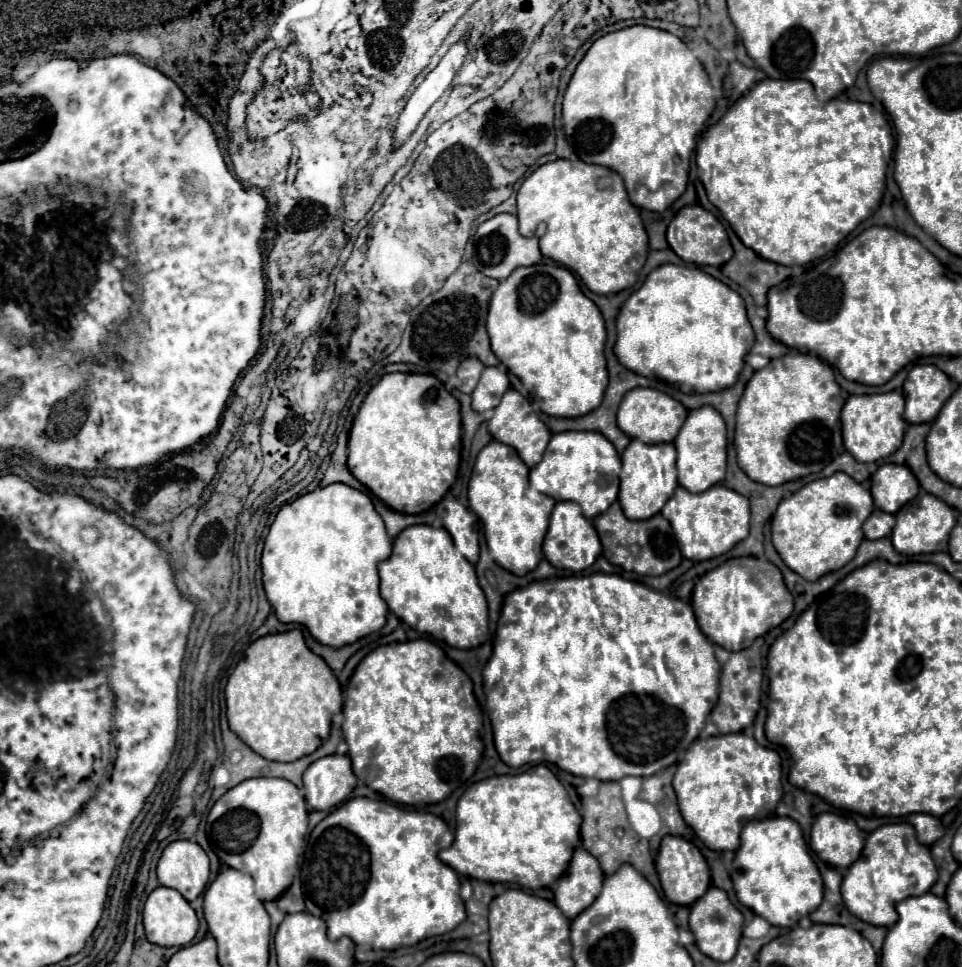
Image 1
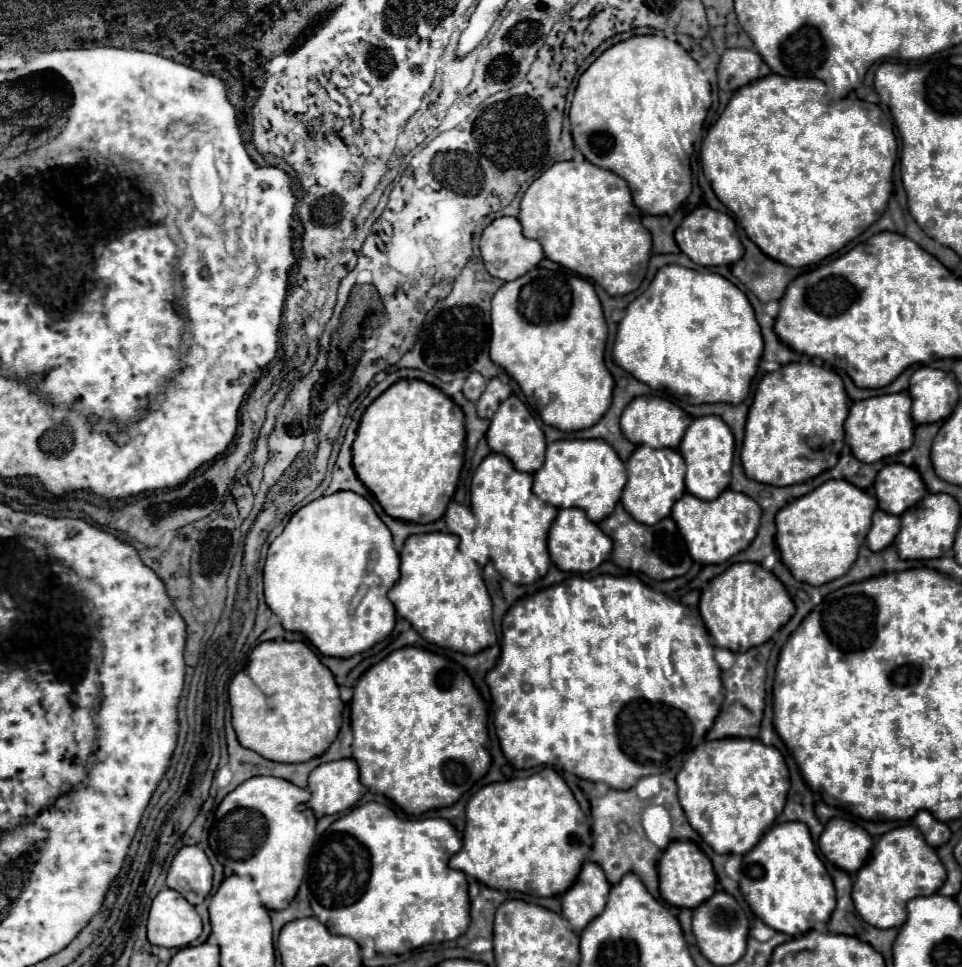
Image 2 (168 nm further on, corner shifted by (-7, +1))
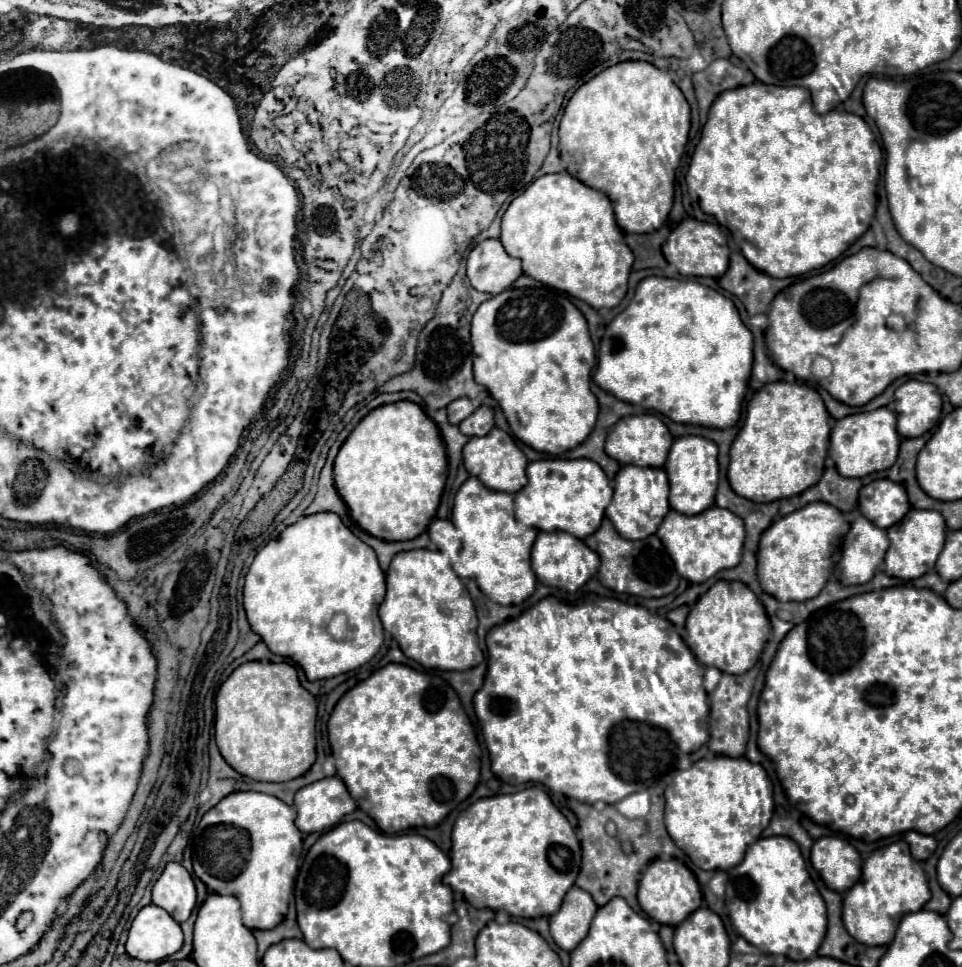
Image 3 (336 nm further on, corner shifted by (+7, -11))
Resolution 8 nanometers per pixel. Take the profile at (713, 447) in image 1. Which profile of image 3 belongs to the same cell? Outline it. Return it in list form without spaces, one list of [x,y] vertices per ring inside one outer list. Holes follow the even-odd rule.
[[[677,437],[667,463],[665,473],[669,477],[671,493],[669,493],[669,505],[677,513],[683,515],[699,515],[701,511],[713,507],[715,503],[715,491],[717,491],[717,477],[719,477],[719,465],[717,465],[717,445],[705,437]]]

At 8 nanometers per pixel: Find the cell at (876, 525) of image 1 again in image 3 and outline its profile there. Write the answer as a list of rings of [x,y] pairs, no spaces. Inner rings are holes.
[[[865,517],[853,519],[841,545],[841,559],[833,567],[833,577],[841,585],[867,583],[881,567],[887,549],[889,537],[885,529],[875,527]]]

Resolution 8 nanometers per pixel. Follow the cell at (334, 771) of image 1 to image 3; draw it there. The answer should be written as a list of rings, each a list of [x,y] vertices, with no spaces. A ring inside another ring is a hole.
[[[325,777],[295,793],[295,825],[303,833],[331,829],[355,809],[357,803],[339,777]]]

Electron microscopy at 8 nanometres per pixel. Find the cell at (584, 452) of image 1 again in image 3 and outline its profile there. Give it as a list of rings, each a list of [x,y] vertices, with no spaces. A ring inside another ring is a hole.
[[[541,459],[527,465],[527,487],[515,493],[515,519],[539,531],[565,531],[577,539],[595,533],[613,497],[603,469],[589,459]]]

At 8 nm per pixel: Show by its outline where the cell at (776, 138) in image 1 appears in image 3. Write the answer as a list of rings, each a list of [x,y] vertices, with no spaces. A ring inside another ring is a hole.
[[[755,81],[745,87],[735,87],[729,91],[723,91],[709,109],[709,119],[701,131],[701,139],[695,147],[695,153],[691,157],[691,165],[687,171],[687,185],[691,191],[699,195],[699,207],[703,213],[713,215],[719,225],[727,227],[739,245],[745,259],[759,271],[771,275],[771,277],[795,277],[805,275],[813,269],[821,269],[827,263],[835,261],[851,243],[855,243],[871,225],[871,219],[875,215],[877,203],[877,179],[879,179],[879,163],[883,157],[883,149],[877,143],[873,131],[869,125],[847,111],[829,111],[825,115],[819,115],[813,111],[811,95],[805,87],[777,87],[777,85],[765,85],[761,81]]]

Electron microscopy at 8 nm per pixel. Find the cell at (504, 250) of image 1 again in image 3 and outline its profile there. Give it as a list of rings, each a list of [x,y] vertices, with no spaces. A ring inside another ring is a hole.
[[[485,239],[467,257],[467,277],[477,291],[499,295],[523,273],[521,261],[507,255],[499,239]]]

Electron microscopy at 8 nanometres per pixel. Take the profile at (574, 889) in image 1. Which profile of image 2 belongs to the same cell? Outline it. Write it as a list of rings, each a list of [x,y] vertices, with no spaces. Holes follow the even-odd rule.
[[[585,861],[577,881],[561,895],[561,915],[569,921],[575,933],[583,931],[583,927],[603,911],[609,889],[611,883],[607,881],[603,869],[593,861]]]

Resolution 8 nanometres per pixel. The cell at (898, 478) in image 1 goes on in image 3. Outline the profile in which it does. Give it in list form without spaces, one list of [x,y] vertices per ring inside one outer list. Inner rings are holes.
[[[889,479],[871,481],[861,489],[859,511],[877,527],[889,529],[911,509],[905,489]]]

